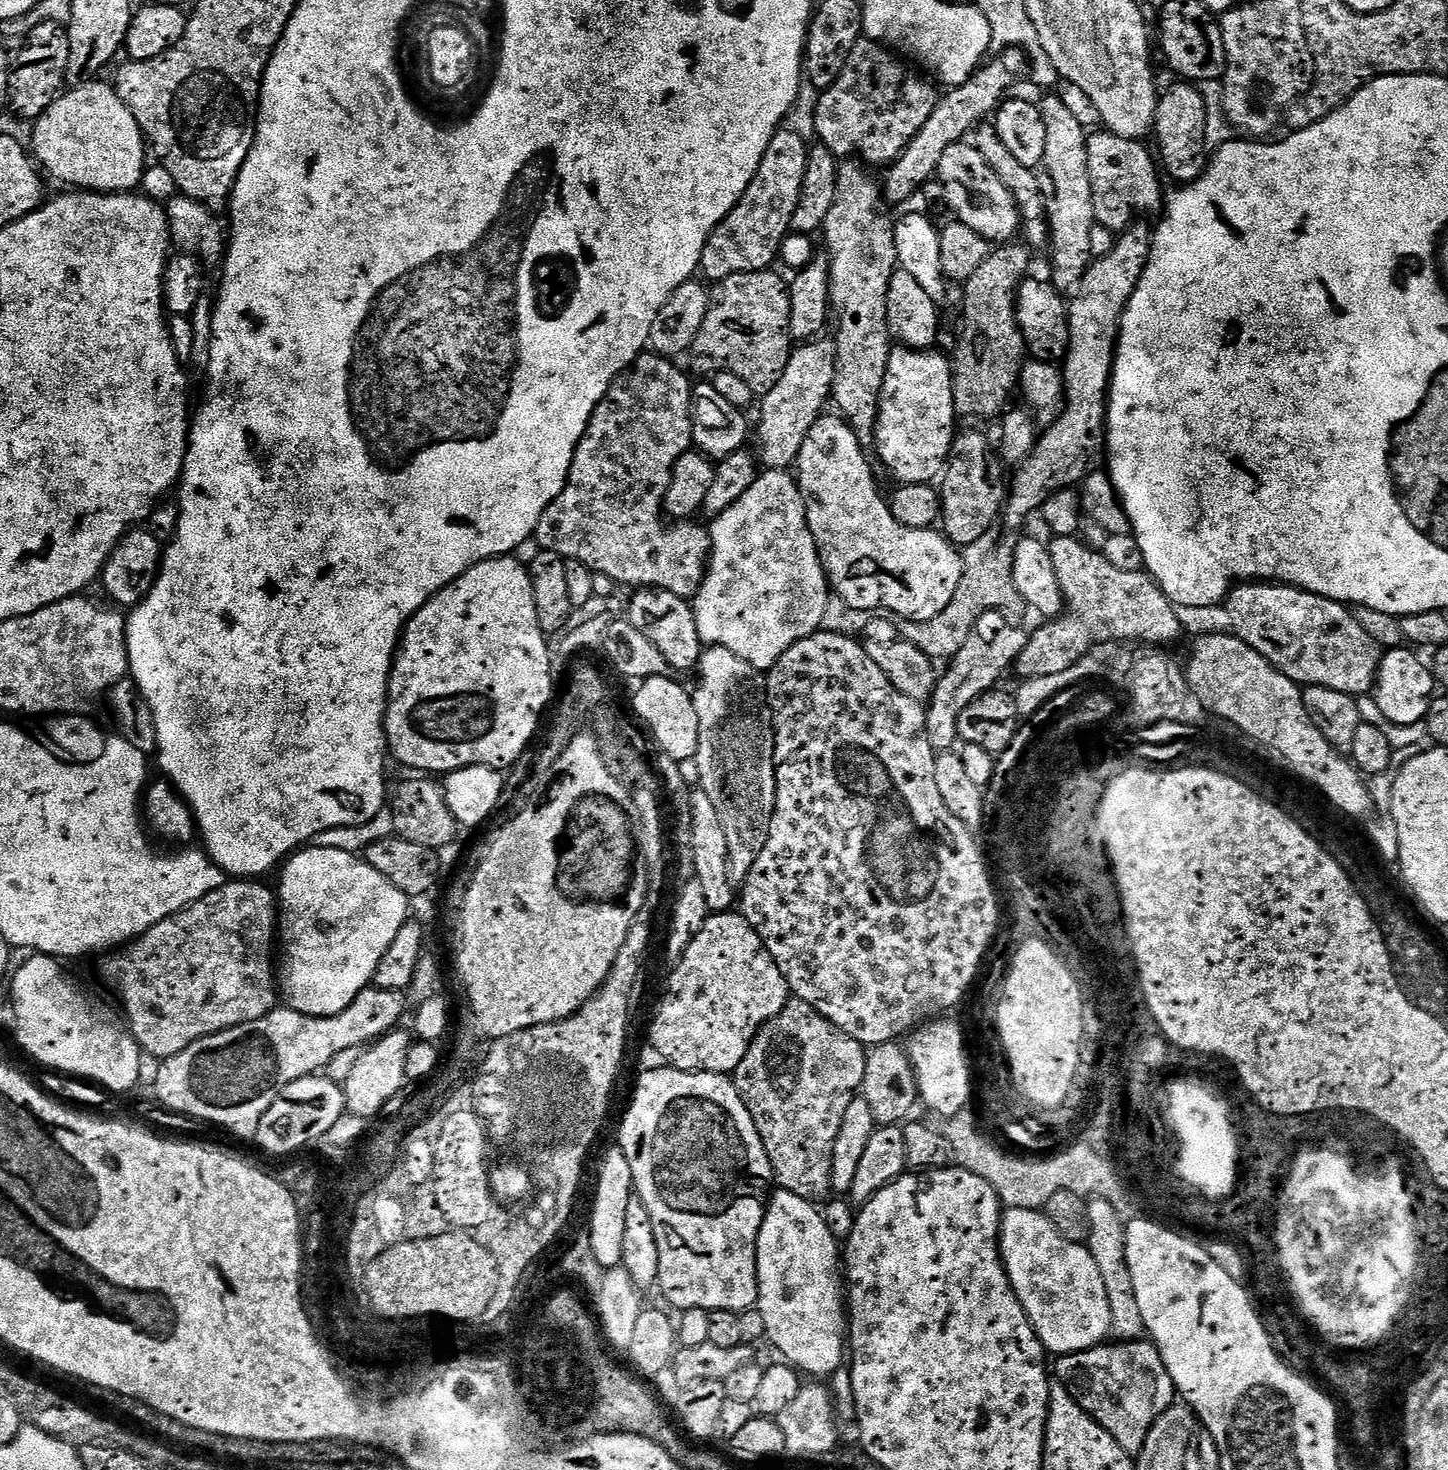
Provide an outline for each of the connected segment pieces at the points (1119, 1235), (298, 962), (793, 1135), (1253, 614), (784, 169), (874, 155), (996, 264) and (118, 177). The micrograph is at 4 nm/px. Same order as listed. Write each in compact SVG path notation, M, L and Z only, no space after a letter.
M1093 1199L1088 1204L1088 1239L1086 1246L1098 1264L1102 1274L1102 1282L1106 1284L1106 1298L1110 1304L1112 1319L1111 1335L1117 1341L1127 1342L1139 1340L1145 1335L1142 1322L1142 1310L1138 1310L1138 1298L1134 1298L1134 1278L1130 1278L1130 1266L1126 1262L1125 1224L1120 1221L1120 1215L1106 1201Z
M305 847L289 856L279 872L278 940L284 943L284 965L278 968L279 995L287 1007L303 1016L342 1014L360 991L372 984L382 954L390 950L390 942L398 938L398 930L410 919L409 897L386 882L367 860L342 850Z
M795 998L789 999L786 1007L767 1020L752 1039L746 1058L742 1058L736 1067L734 1083L742 1102L746 1102L746 1110L750 1110L754 1118L754 1126L770 1158L775 1183L783 1191L813 1202L823 1201L832 1192L830 1174L834 1142L838 1142L838 1130L842 1130L846 1106L850 1106L852 1099L863 1089L867 1057L865 1045L831 1024L814 1010L814 1006Z
M1240 582L1229 592L1226 601L1227 608L1228 624L1232 627L1229 629L1231 629L1234 635L1242 642L1246 642L1254 650L1258 650L1258 654L1262 654L1262 658L1269 660L1279 672L1286 674L1286 678L1290 678L1294 683L1309 688L1326 686L1326 690L1342 690L1342 694L1350 694L1354 697L1369 695L1375 689L1382 649L1376 645L1374 638L1370 638L1370 634L1366 634L1366 630L1362 630L1362 626L1358 626L1355 615L1345 605L1339 604L1337 600L1327 600L1313 592L1304 592L1300 588L1290 588L1286 584L1275 582Z
M777 130L770 146L766 146L766 154L750 182L750 186L742 194L740 202L726 214L726 218L712 231L712 236L706 242L704 253L700 259L699 271L705 272L712 282L730 278L730 274L746 274L747 272L762 272L771 269L777 263L780 248L789 236L794 218L794 210L802 194L802 178L806 178L806 162L808 161L809 145L798 134L791 130Z
M875 42L856 44L840 77L819 93L816 140L837 158L859 158L868 166L896 161L926 126L938 103L938 92L907 66L899 55Z
M1018 242L1011 243L1009 246L997 247L986 258L986 262L982 262L982 266L978 266L978 271L975 272L968 280L963 281L962 288L964 288L964 329L960 332L960 341L956 344L956 353L951 353L950 359L952 362L952 389L954 390L954 406L956 407L957 417L968 420L992 420L1003 417L1006 409L1009 407L1008 395L1013 391L1014 393L1018 388L1018 381L1020 379L1020 370L1026 363L1026 347L1024 343L1023 334L1020 333L1018 318L1016 317L1016 298L1019 294L1020 284L1029 275L1028 271L1028 255L1029 249L1018 245Z
M98 83L83 84L57 98L50 110L35 121L31 151L34 156L36 151L35 159L45 173L48 171L64 184L72 184L68 186L73 189L101 194L135 193L144 180L144 133L115 87Z

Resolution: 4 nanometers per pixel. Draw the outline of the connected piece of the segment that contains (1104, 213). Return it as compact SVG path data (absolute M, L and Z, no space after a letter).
M1107 130L1092 132L1088 137L1088 165L1090 166L1090 190L1094 194L1096 223L1114 233L1121 233L1137 223L1147 212L1161 207L1160 180L1156 177L1158 164L1148 153L1147 143L1122 138Z

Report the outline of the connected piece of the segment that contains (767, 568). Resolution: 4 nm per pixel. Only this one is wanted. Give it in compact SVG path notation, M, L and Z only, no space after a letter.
M788 470L761 471L757 475L754 486L750 486L750 490L746 490L746 494L742 494L742 498L738 498L738 502L734 502L734 506L730 506L730 510L716 516L711 524L712 544L710 543L708 566L704 573L702 586L691 601L701 645L730 650L730 654L736 654L742 662L756 668L757 672L767 673L776 665L778 658L782 658L782 654L786 654L786 650L790 650L790 646L794 646L802 638L813 636L815 632L821 631L823 624L820 623L823 622L824 615L828 612L828 596L830 597L828 576L824 573L824 565L820 563L820 551L814 542L814 534L810 534L810 526L806 522L806 506L802 502L800 485L796 483L795 475Z

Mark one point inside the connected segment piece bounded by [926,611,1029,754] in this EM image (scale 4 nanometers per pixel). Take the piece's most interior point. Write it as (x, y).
(994, 644)

